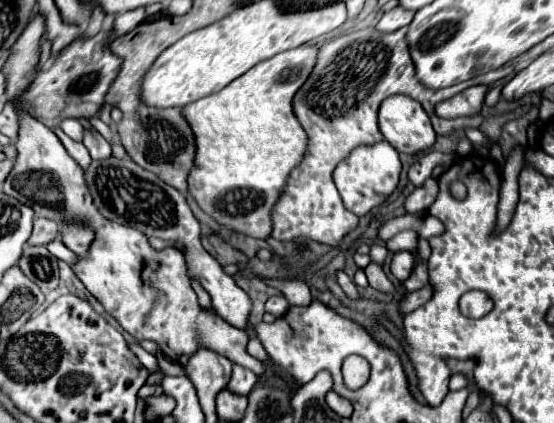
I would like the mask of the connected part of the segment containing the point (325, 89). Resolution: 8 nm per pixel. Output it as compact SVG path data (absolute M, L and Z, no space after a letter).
M373 26L361 28L343 36L337 36L325 42L317 52L317 62L313 72L303 82L303 86L293 96L293 114L299 120L301 128L307 134L307 150L303 160L291 170L279 200L271 210L271 238L275 240L317 240L329 246L339 246L341 238L351 232L359 218L341 204L341 196L331 180L333 168L357 146L357 144L375 144L383 140L377 126L377 110L381 100L393 94L407 94L423 104L431 116L433 128L439 134L449 134L459 128L477 128L481 118L455 118L441 120L433 114L433 106L447 96L453 96L469 86L493 84L499 80L499 70L477 76L469 82L445 88L431 90L419 84L413 72L413 62L409 56L409 44L405 40L407 28L395 32L377 32Z

